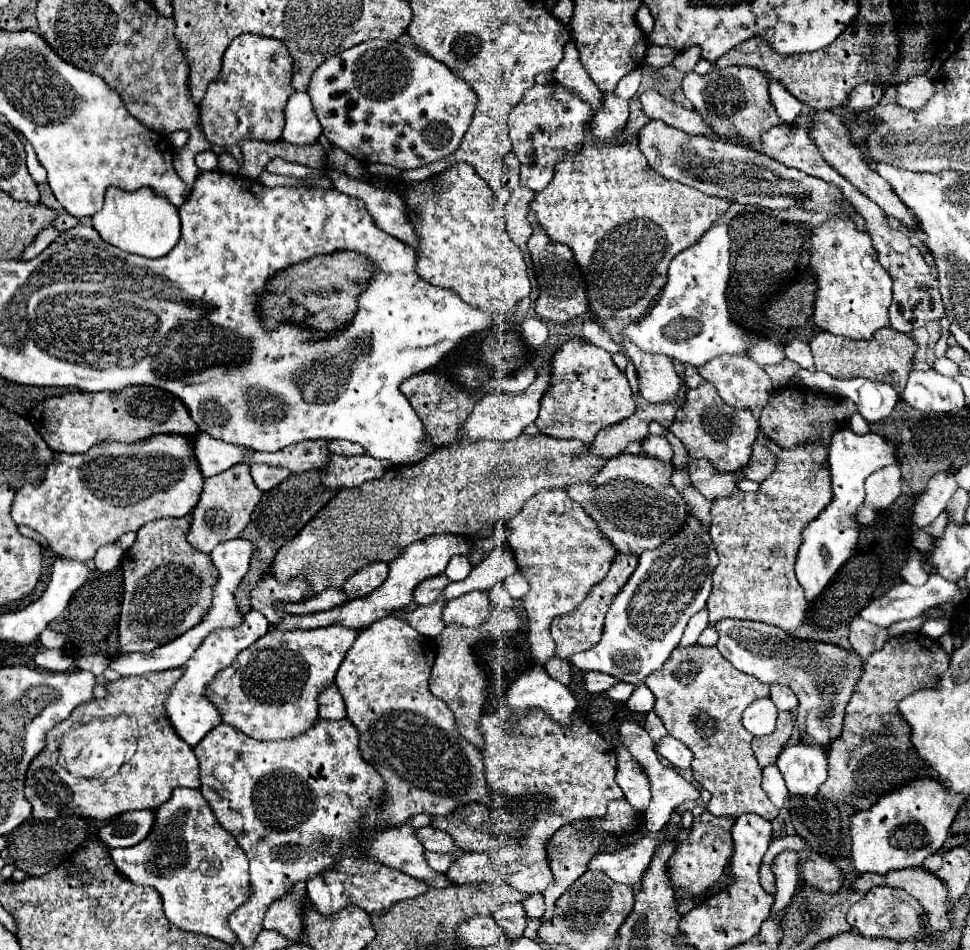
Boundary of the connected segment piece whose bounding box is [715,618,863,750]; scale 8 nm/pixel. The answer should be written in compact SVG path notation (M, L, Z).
M719 620L715 624L719 632L719 642L717 648L719 652L741 672L757 676L763 684L781 684L787 686L795 692L799 706L797 706L797 726L801 734L801 742L807 746L823 746L825 750L831 748L831 740L837 740L843 732L843 718L845 718L845 708L855 692L857 682L861 680L863 674L863 660L855 650L841 648L837 644L829 642L815 642L815 640L803 640L795 636L787 636L785 630L765 624L765 622L755 622L755 620Z

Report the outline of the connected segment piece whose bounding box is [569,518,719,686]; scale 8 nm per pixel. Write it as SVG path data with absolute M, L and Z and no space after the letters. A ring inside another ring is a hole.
M689 518L687 528L679 536L639 556L637 570L607 612L601 640L591 650L573 654L569 662L583 672L597 670L639 686L651 672L667 662L673 648L679 646L689 618L705 608L711 594L711 572L717 562L717 552L707 528L695 518Z

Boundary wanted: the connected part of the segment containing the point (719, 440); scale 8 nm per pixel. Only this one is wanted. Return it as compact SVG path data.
M707 382L687 392L687 402L677 412L669 430L683 442L691 456L709 460L719 472L737 472L739 468L745 468L753 452L753 442L759 434L753 412L739 412L737 408L723 404L715 386Z

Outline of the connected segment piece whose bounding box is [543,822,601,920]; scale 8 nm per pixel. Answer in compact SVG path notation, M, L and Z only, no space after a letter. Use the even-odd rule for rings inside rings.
M579 822L563 826L553 834L549 848L549 866L555 876L555 884L547 888L545 896L545 920L555 916L555 902L563 892L587 870L587 862L595 856L601 836L579 836Z

